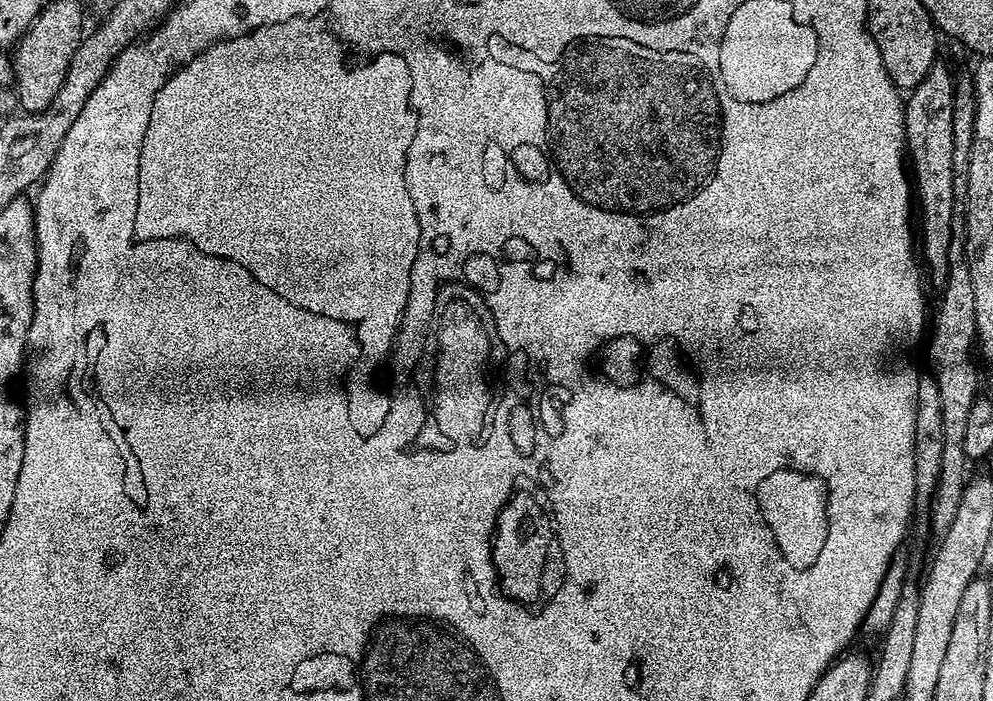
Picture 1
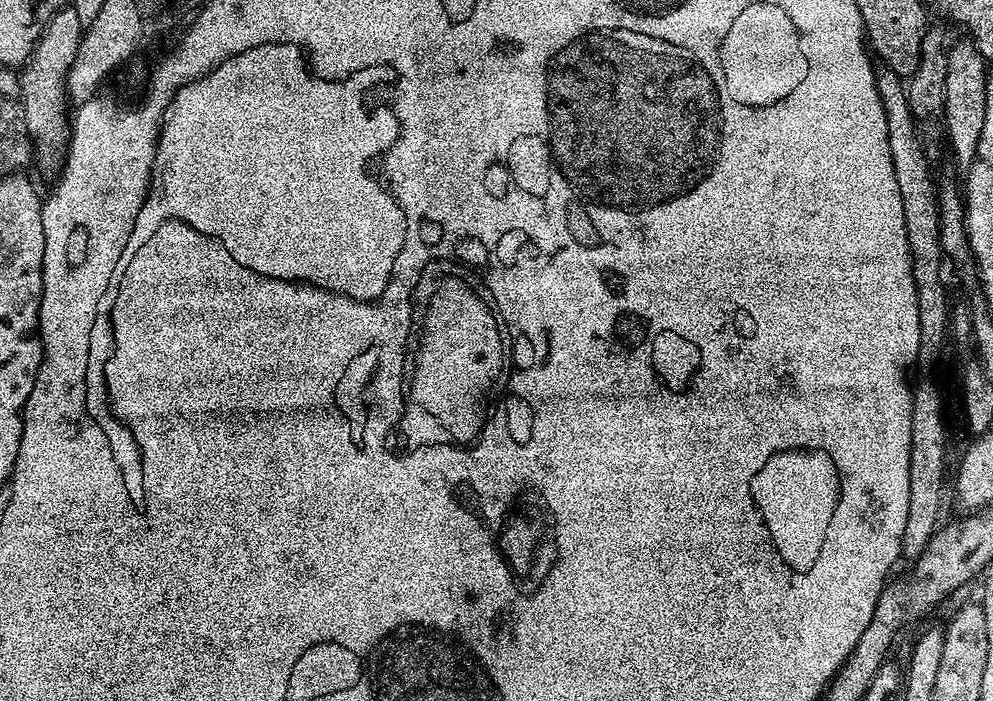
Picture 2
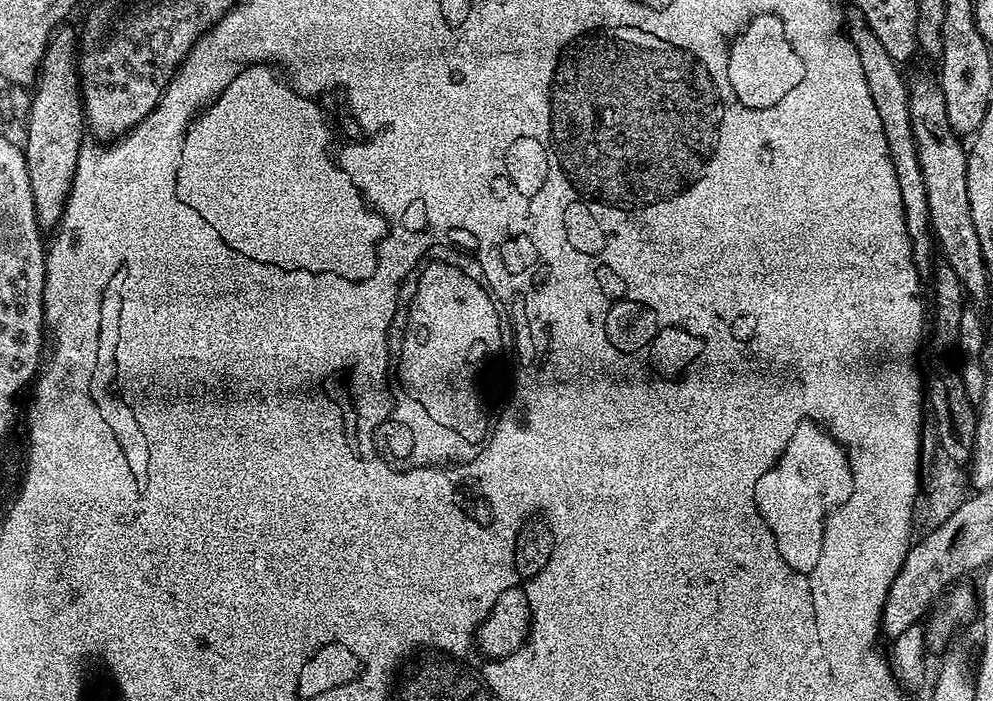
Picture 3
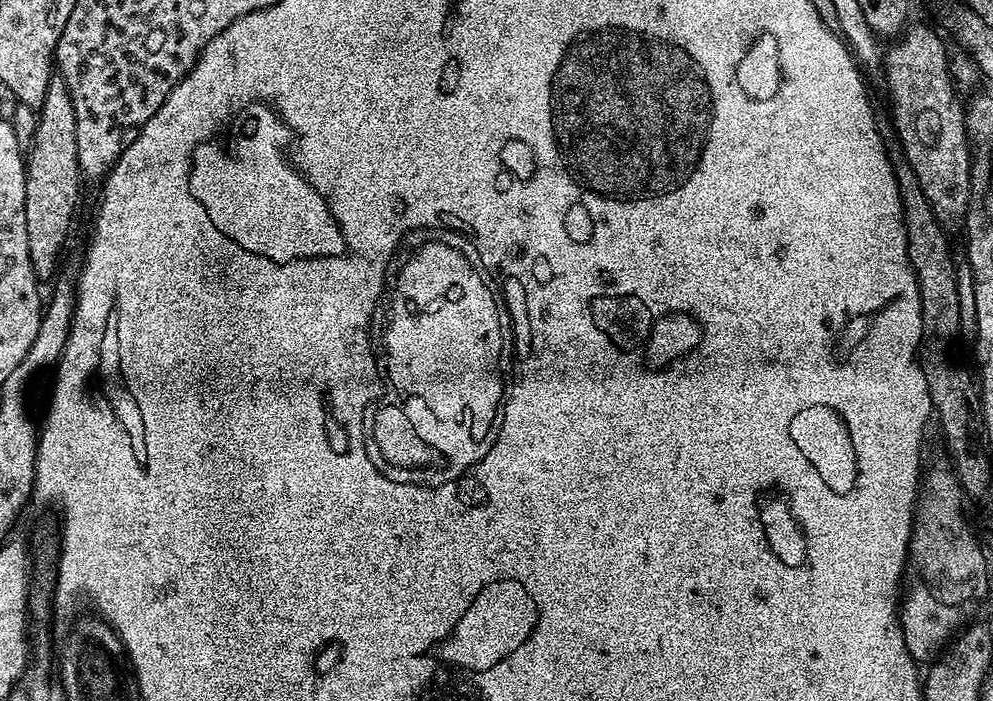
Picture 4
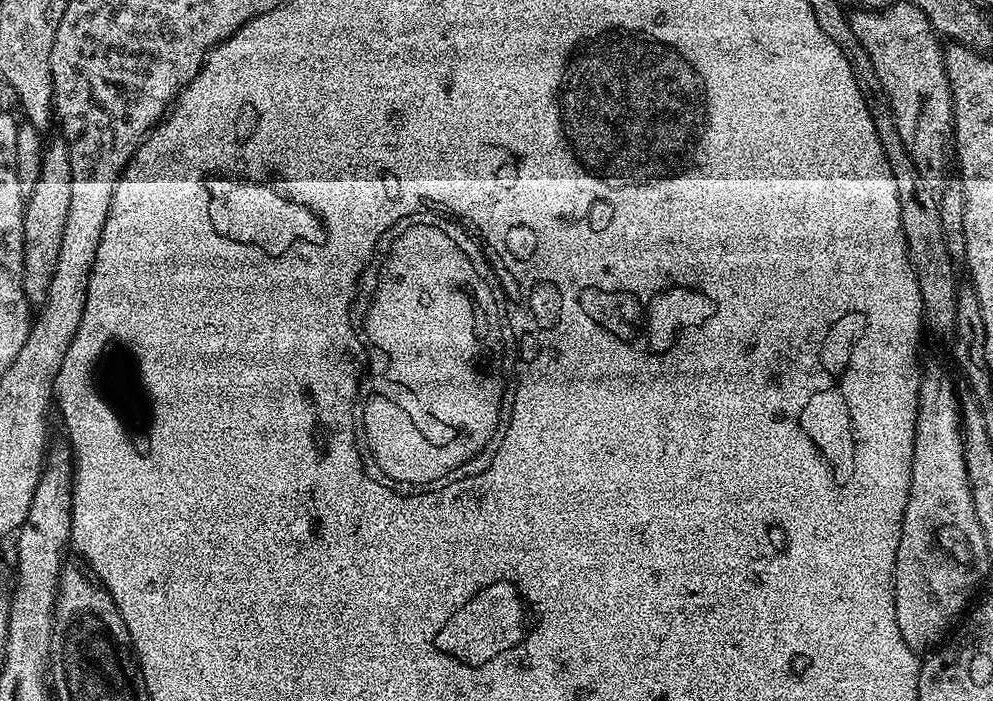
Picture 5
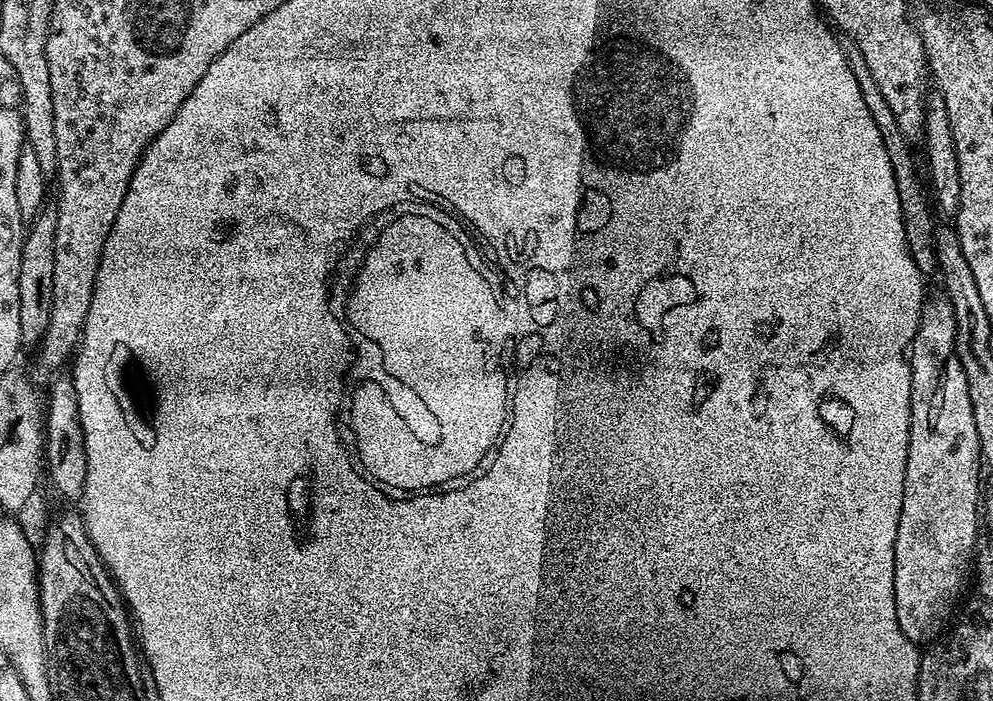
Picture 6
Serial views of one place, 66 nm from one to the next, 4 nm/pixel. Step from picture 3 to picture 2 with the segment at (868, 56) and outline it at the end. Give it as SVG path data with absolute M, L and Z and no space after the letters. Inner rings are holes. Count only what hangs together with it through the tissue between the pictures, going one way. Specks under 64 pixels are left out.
M881 67L876 73L876 85L878 94L882 98L882 106L886 110L886 130L890 138L890 162L894 162L894 179L898 182L898 194L902 194L902 218L906 218L906 238L912 255L912 273L914 274L914 286L918 294L918 320L919 320L919 350L916 355L917 367L922 372L918 380L914 382L911 408L911 450L910 450L910 510L907 511L906 531L903 534L903 550L901 555L910 562L915 562L926 546L930 538L939 529L940 506L942 504L942 492L946 478L946 448L948 446L948 432L946 430L946 418L944 416L944 402L940 390L930 371L943 346L945 338L948 338L950 328L950 303L948 304L948 292L944 289L944 280L940 277L940 267L945 267L946 257L940 249L940 206L938 203L938 190L932 186L932 174L928 170L928 158L924 154L924 146L920 142L920 136L916 133L918 122L912 115L908 105L908 90L905 81L890 69Z

